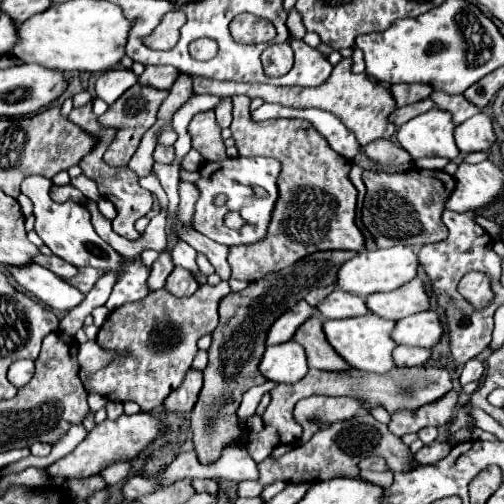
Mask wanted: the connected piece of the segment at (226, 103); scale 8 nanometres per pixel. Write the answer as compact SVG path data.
M221 98L221 102L217 104L217 120L221 128L229 128L231 124L231 98Z

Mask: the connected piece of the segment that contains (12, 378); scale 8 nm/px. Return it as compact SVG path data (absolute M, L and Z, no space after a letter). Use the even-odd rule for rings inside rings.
M19 360L19 362L13 362L9 368L9 382L15 388L21 388L33 378L33 374L35 374L35 362L33 360Z

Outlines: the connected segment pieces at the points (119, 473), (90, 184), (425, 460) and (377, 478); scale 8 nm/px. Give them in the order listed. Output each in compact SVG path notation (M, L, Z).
M117 462L117 464L107 466L107 468L101 472L101 476L105 478L105 482L107 482L109 486L113 486L113 484L117 484L117 482L123 482L123 480L129 476L129 470L131 470L131 464L129 464L129 462Z
M77 176L77 178L71 178L71 184L75 186L75 188L79 188L89 200L95 200L95 202L99 202L101 200L101 194L99 194L99 190L97 190L97 184L91 180L91 178L87 178L87 176Z
M435 441L429 445L424 445L414 457L420 464L433 464L447 456L450 450L448 442Z
M390 469L385 472L377 472L377 473L374 473L373 471L369 470L367 471L362 470L360 471L360 475L373 483L390 487L391 484L393 483L394 472Z

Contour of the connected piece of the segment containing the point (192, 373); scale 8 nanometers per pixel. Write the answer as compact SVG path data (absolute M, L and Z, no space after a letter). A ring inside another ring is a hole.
M189 368L181 386L175 392L171 392L169 398L165 400L165 408L175 410L175 412L189 412L191 406L195 404L195 398L201 386L203 386L203 372Z

